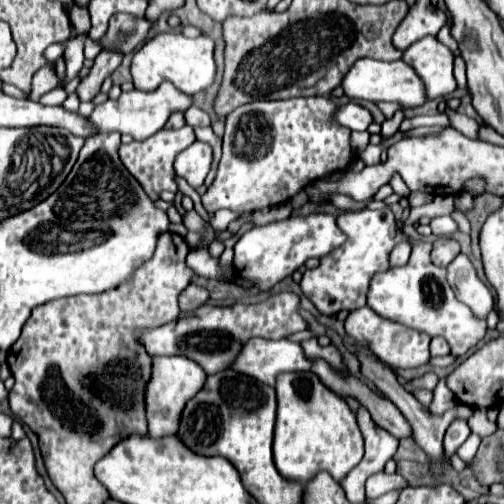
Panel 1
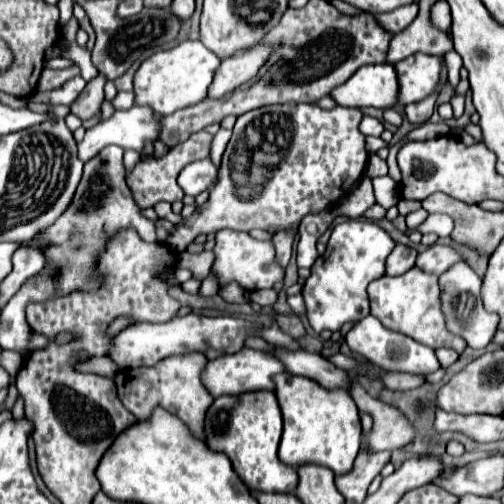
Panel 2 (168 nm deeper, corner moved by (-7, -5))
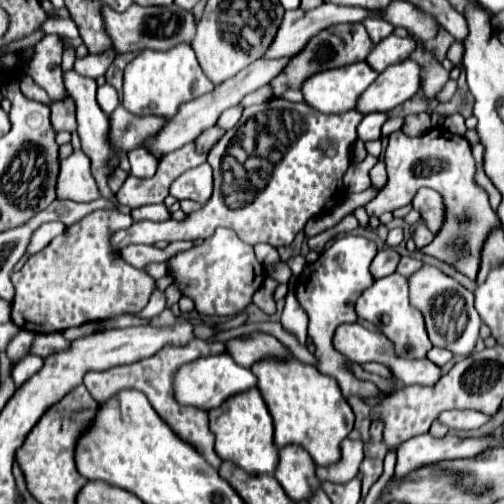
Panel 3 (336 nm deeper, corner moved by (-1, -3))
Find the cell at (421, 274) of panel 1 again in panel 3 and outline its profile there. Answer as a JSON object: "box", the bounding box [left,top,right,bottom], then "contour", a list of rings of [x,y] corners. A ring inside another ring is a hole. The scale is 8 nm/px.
{"box":[356,273,432,359],"contour":[[[398,273],[374,281],[374,285],[368,287],[356,301],[356,315],[358,319],[374,323],[394,343],[394,353],[402,359],[424,359],[426,353],[432,349],[432,343],[426,335],[422,313],[408,303],[406,277]]]}

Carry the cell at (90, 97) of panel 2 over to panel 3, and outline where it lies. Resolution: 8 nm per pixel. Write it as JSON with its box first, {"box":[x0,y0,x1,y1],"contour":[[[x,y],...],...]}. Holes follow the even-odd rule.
{"box":[52,99,76,131],"contour":[[[64,99],[58,103],[52,103],[52,127],[54,131],[76,131],[76,109],[74,109],[74,101],[72,99]]]}

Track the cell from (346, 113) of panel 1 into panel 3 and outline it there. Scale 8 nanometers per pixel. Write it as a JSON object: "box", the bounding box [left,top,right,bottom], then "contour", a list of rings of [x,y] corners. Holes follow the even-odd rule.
{"box":[358,113,388,141],"contour":[[[368,113],[368,115],[364,115],[362,123],[358,125],[358,137],[362,141],[380,139],[380,129],[382,129],[386,119],[388,119],[386,113]]]}

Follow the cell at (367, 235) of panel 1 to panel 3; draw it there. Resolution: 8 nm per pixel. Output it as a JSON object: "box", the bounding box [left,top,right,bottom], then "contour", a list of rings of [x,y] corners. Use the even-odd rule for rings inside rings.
{"box":[296,235,378,399],"contour":[[[344,235],[336,239],[332,247],[318,257],[318,261],[306,265],[302,271],[302,277],[298,277],[298,283],[296,283],[296,299],[308,315],[308,337],[312,337],[316,345],[316,353],[314,353],[316,367],[320,373],[330,375],[338,381],[342,395],[346,399],[350,395],[356,395],[360,399],[378,397],[378,387],[370,381],[358,379],[352,373],[350,361],[332,347],[332,337],[336,327],[342,323],[356,323],[358,319],[354,313],[354,303],[362,295],[362,291],[374,283],[368,271],[374,255],[376,255],[376,245],[372,241],[358,235]]]}

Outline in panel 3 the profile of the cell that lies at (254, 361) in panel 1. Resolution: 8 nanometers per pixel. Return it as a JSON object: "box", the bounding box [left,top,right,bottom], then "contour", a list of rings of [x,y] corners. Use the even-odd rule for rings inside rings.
{"box":[174,353,256,411],"contour":[[[220,353],[214,357],[200,357],[196,361],[178,367],[178,373],[174,373],[174,399],[178,399],[178,403],[182,405],[192,405],[210,411],[220,407],[226,397],[246,391],[254,385],[256,377],[252,375],[250,369],[240,367],[228,353]]]}

